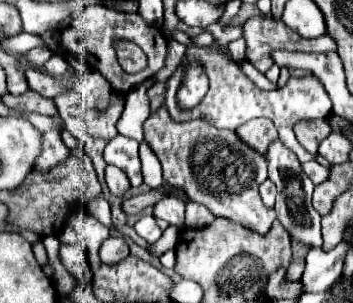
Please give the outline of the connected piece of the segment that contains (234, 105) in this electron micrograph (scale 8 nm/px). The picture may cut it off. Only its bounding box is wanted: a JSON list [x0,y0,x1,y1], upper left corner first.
[164,24,332,168]

